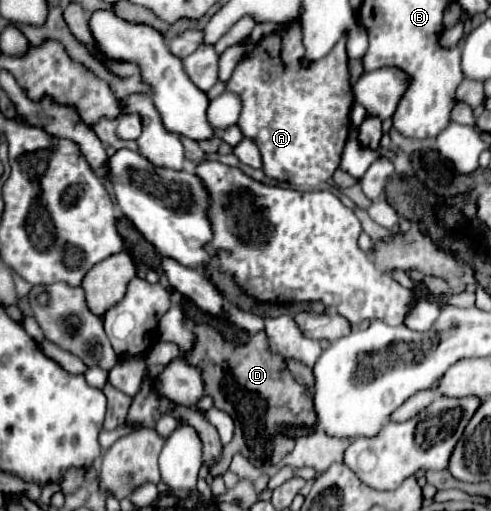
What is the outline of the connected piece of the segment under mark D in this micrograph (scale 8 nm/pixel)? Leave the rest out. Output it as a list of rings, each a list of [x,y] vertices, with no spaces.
[[[196,325],[192,331],[196,335],[196,347],[188,355],[188,363],[196,367],[200,365],[206,395],[210,395],[214,399],[214,407],[226,411],[236,425],[234,439],[224,445],[222,461],[212,467],[212,475],[224,475],[230,457],[238,451],[256,467],[266,463],[278,465],[282,457],[294,449],[296,443],[280,429],[312,427],[316,423],[310,391],[296,383],[292,373],[286,369],[284,357],[270,348],[265,331],[250,337],[244,345],[228,343],[222,333],[210,325]]]

